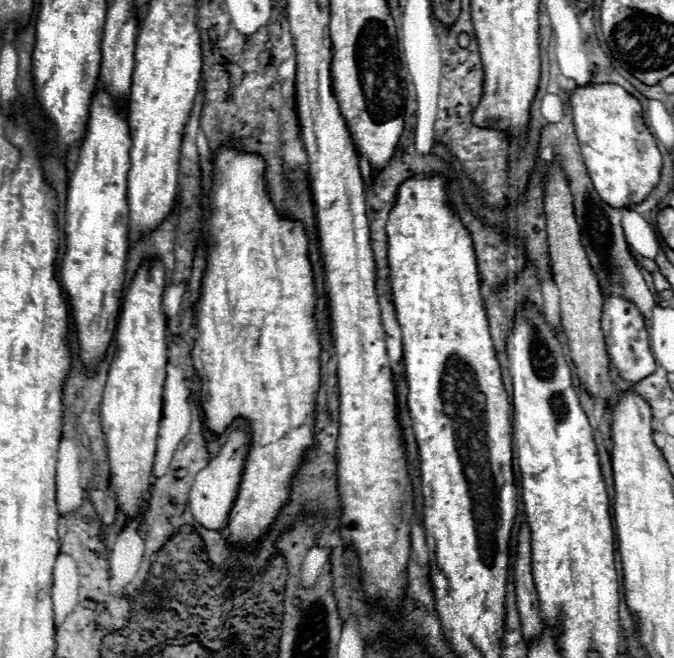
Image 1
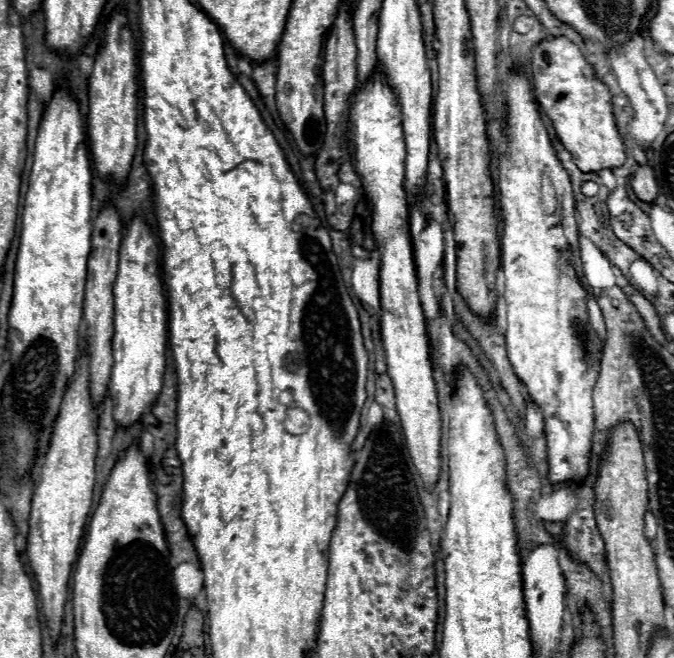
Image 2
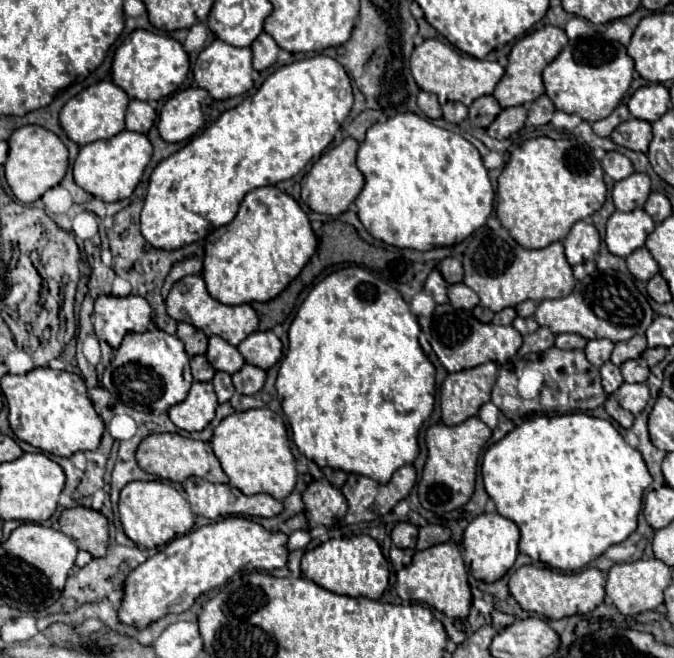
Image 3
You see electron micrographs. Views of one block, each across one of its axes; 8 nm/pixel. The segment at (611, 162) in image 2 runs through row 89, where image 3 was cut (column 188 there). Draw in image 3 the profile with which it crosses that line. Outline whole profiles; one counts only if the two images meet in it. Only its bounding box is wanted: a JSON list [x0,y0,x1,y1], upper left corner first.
[120,516,288,628]

